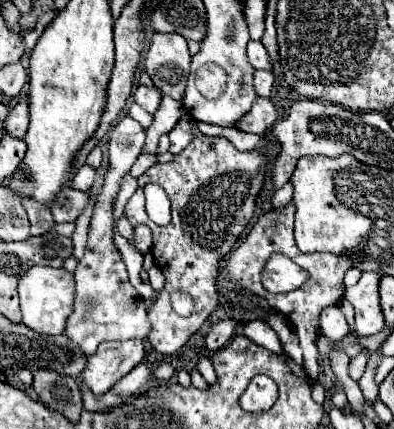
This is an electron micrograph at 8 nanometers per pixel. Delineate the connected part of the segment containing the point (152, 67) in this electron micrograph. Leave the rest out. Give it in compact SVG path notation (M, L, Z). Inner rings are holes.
M155 32L145 54L145 70L163 94L181 100L189 76L189 60L185 38L179 34Z

